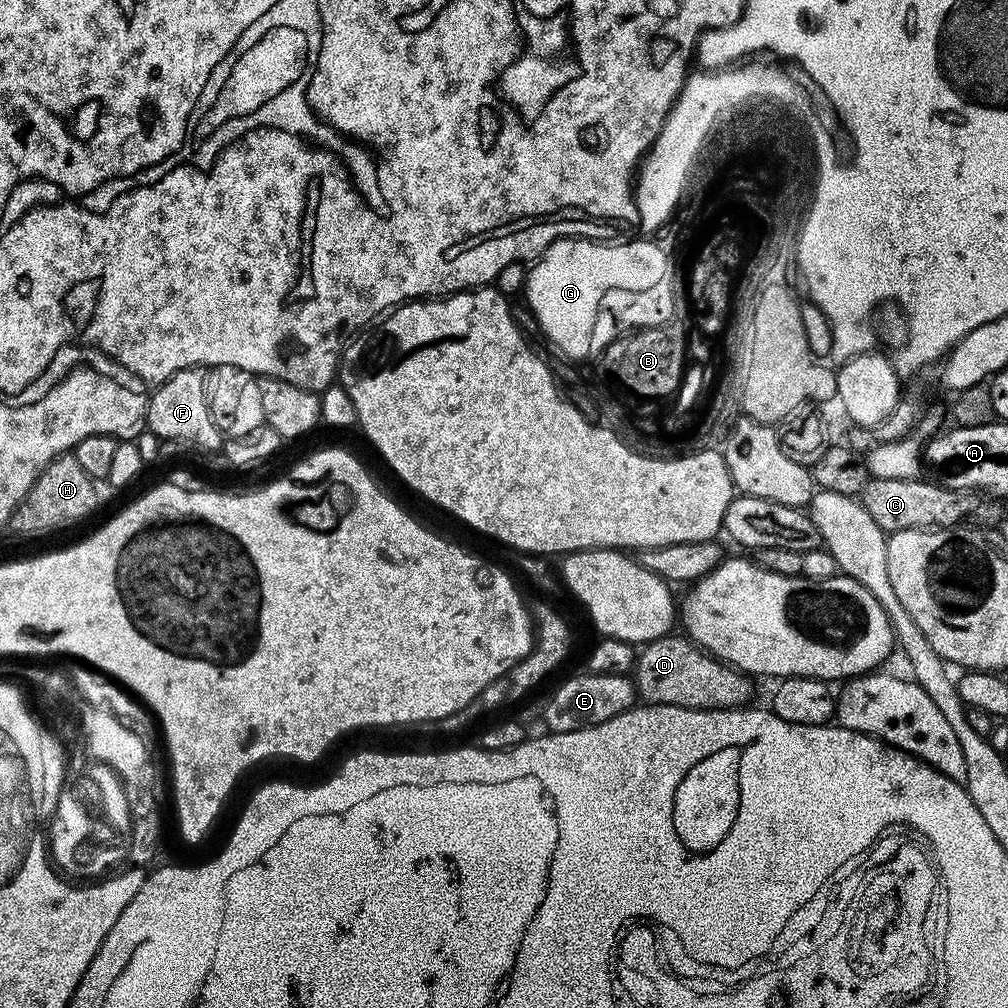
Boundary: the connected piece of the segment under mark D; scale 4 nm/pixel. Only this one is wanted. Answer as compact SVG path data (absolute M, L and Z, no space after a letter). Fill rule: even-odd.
M669 634L652 640L639 649L634 681L637 693L644 704L657 703L652 692L692 692L690 706L694 710L718 710L719 708L743 708L752 696L753 677L723 664L709 652L698 647L687 635Z

